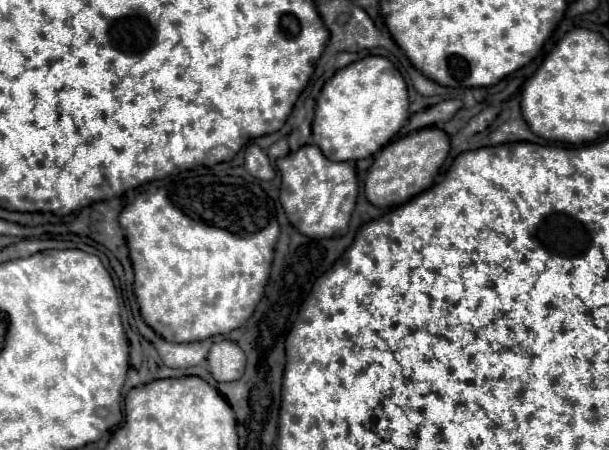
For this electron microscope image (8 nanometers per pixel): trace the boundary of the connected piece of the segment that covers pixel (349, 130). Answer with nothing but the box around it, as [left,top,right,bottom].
[312,55,408,161]

